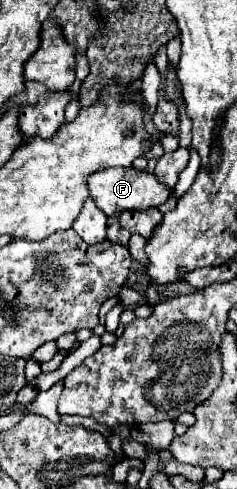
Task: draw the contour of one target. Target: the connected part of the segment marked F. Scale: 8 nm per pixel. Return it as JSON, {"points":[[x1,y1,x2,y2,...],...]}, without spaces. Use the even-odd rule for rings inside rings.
{"points":[[109,168,109,170,95,172,93,176,89,176,87,186,89,186,89,194,91,194,95,206,99,210,103,210,105,216,115,216,115,214,125,212,125,210,149,210,149,208,157,208,171,194,171,190,165,188,153,174,149,174,149,172,137,172,133,168]]}

